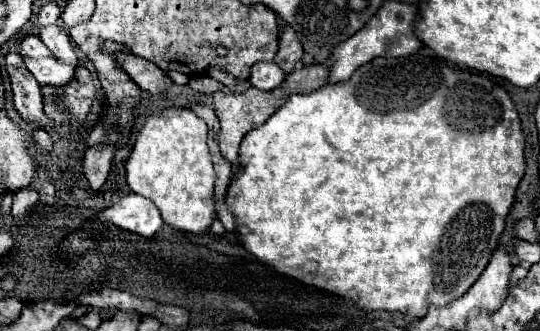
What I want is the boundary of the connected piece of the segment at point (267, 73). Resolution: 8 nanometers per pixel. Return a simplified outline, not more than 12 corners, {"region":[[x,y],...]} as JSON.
{"region":[[257,62],[251,84],[259,90],[275,90],[287,74],[275,62]]}

